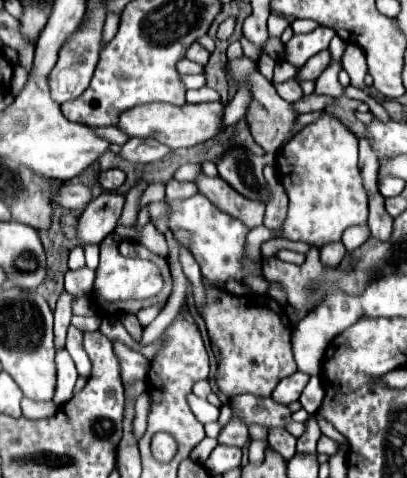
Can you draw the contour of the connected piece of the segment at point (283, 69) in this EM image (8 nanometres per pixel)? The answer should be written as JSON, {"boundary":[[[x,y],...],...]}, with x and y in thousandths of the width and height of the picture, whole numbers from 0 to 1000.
{"boundary":[[[686,130],[686,134],[676,138],[671,176],[700,172],[700,167],[710,167],[710,163],[725,163],[725,155],[730,155],[730,142],[725,142],[725,138],[715,138],[715,134],[705,134],[705,130]]]}

